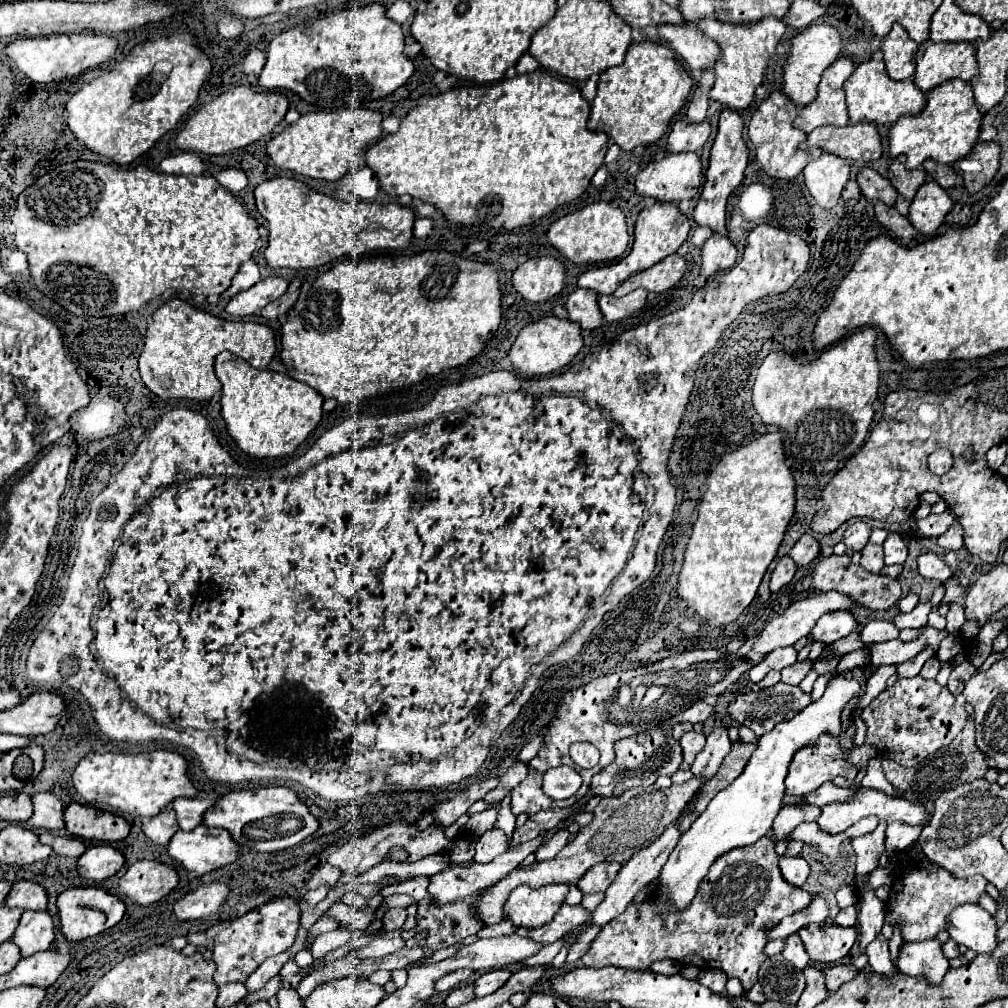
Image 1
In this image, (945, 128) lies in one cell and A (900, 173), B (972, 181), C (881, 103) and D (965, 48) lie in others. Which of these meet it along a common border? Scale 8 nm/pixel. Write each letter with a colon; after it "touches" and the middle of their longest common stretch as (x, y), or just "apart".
A: touches (905, 161)
B: touches (968, 155)
C: touches (912, 115)
D: touches (947, 80)

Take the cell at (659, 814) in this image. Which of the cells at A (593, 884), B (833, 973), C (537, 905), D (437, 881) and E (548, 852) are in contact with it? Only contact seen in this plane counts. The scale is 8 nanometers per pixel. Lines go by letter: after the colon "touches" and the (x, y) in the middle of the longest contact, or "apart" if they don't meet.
A: touches (598, 863)
B: apart
C: touches (531, 889)
D: touches (501, 878)
E: touches (556, 855)

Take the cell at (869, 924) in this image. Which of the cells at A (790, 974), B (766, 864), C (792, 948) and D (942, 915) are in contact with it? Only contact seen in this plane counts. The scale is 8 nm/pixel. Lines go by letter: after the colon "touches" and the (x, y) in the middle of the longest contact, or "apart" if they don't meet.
A: apart
B: apart
C: apart
D: touches (884, 911)

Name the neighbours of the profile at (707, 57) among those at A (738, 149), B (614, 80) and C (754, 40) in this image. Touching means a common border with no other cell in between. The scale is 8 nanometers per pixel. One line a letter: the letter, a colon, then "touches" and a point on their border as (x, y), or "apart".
A: apart
B: touches (680, 60)
C: touches (712, 40)

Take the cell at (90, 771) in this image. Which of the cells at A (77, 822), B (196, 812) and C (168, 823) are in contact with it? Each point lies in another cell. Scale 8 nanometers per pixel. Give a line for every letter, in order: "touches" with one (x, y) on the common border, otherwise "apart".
A: touches (102, 807)
B: touches (180, 797)
C: touches (155, 814)

